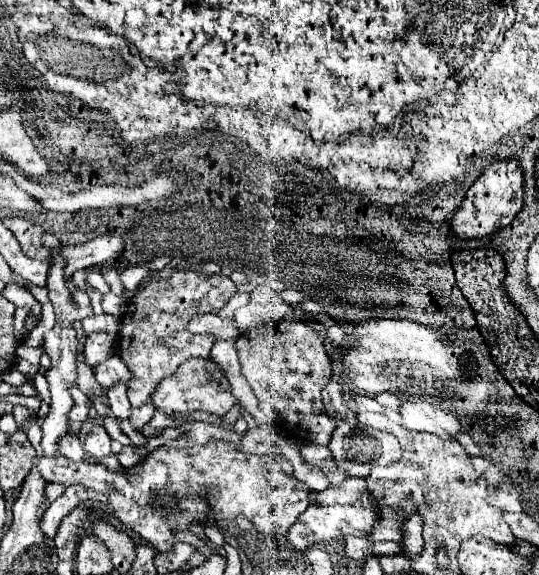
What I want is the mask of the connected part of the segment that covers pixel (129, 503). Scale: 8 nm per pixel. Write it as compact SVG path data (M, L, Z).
M186 433L168 441L164 447L154 449L132 469L122 467L120 473L110 473L106 465L94 465L88 461L42 457L40 475L46 481L58 481L64 485L80 483L104 493L108 497L108 511L124 527L150 543L156 551L170 553L178 543L174 531L190 531L192 525L218 527L224 531L238 515L242 515L258 529L286 531L298 521L310 505L308 487L322 491L330 483L322 473L309 472L308 466L301 460L296 441L281 433L276 446L292 465L294 475L284 473L272 457L238 451L236 443L226 443L222 439L210 439L204 445L194 445Z

